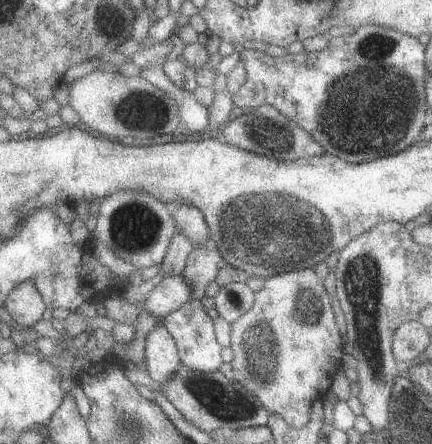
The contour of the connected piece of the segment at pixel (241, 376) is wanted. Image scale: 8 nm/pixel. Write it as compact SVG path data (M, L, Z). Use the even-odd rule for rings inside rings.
M306 268L263 279L262 288L255 295L254 307L231 325L232 379L255 393L272 415L282 416L295 428L308 425L315 400L329 393L338 369L343 366L344 339L332 311L332 297L322 283L324 279L318 278L314 268Z

